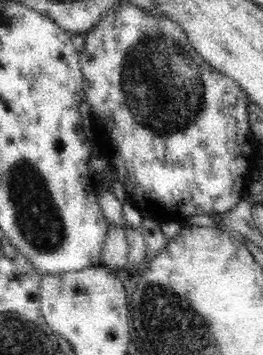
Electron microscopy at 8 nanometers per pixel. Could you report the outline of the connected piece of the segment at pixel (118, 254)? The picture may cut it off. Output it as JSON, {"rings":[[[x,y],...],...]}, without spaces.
{"rings":[[[110,225],[99,265],[107,267],[113,272],[128,264],[129,244],[125,233],[125,227]]]}

